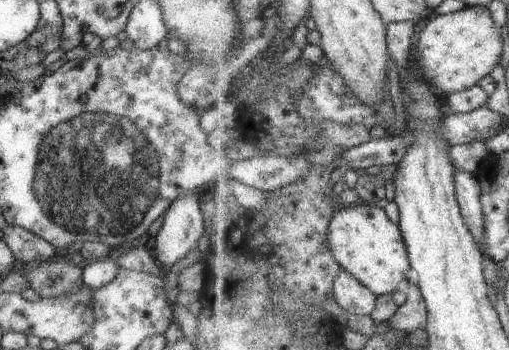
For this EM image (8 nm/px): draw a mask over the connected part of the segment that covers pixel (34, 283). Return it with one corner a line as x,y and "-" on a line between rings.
42,261
34,265
24,265
20,271
26,275
29,287
40,298
62,297
84,287
82,268
66,261

